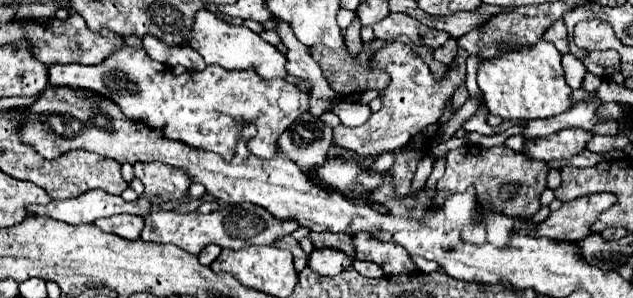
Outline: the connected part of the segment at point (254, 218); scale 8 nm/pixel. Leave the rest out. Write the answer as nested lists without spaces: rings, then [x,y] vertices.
[[[225,204],[225,206],[219,206],[217,210],[213,210],[209,214],[151,212],[145,218],[145,228],[141,232],[141,238],[147,240],[147,242],[151,240],[151,242],[175,244],[175,246],[183,248],[185,252],[199,254],[207,244],[217,244],[221,248],[231,248],[231,250],[239,250],[239,248],[245,248],[245,246],[257,246],[257,244],[275,244],[275,238],[289,236],[297,228],[299,228],[299,222],[293,222],[293,218],[289,218],[289,220],[273,218],[273,214],[269,214],[261,206]]]

